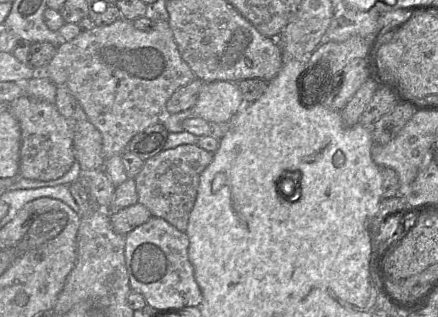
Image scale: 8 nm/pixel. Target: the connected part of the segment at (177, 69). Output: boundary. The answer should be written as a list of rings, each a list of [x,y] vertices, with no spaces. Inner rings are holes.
[[[121,17],[107,26],[95,26],[81,31],[70,41],[62,41],[52,60],[43,70],[57,87],[67,88],[76,98],[90,123],[101,133],[104,161],[126,151],[129,141],[139,132],[156,123],[161,123],[166,113],[166,103],[179,88],[196,77],[182,59],[173,33],[167,21],[155,20],[150,31],[134,27],[131,20]]]

